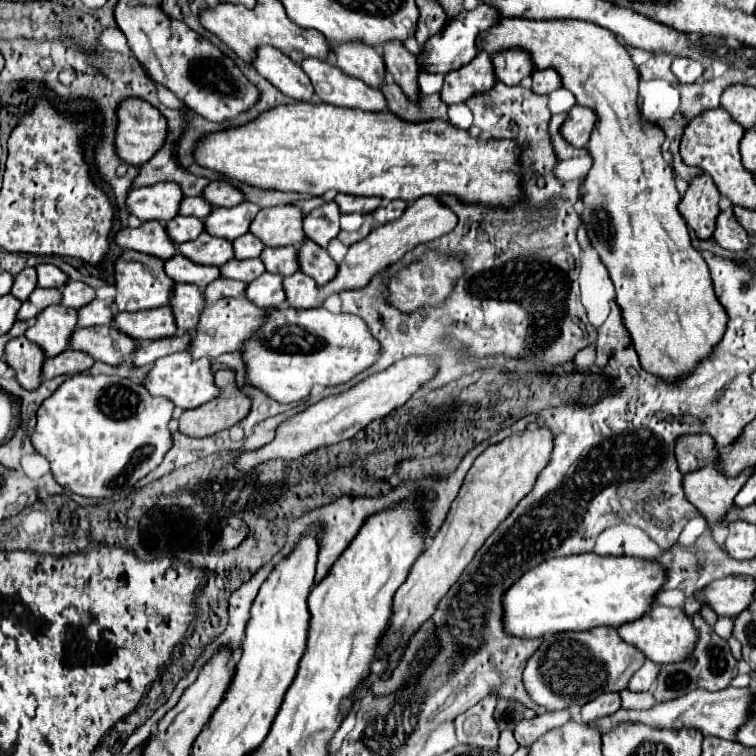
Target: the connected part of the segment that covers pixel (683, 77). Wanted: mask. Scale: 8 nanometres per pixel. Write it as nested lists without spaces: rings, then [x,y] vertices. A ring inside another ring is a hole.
[[[676,58],[672,62],[672,72],[682,84],[690,84],[690,82],[696,82],[704,74],[704,66],[700,62],[696,62],[696,60]]]

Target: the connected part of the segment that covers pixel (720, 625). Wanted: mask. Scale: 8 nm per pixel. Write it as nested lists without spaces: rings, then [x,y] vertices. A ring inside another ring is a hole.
[[[718,616],[718,620],[719,621],[715,623],[713,630],[721,638],[728,640],[731,635],[734,619],[730,617]]]

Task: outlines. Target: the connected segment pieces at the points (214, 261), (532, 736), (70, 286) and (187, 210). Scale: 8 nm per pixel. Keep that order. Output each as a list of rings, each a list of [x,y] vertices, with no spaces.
[[[204,232],[200,234],[200,238],[180,244],[178,252],[202,266],[222,266],[232,258],[232,244],[228,240],[214,238]]]
[[[566,710],[562,712],[544,712],[538,714],[530,720],[520,720],[518,726],[514,728],[514,738],[520,746],[532,746],[532,742],[536,742],[540,736],[544,736],[546,732],[564,726],[570,720],[570,714]]]
[[[68,280],[60,288],[60,292],[62,292],[60,304],[62,306],[68,306],[68,308],[74,308],[74,310],[78,310],[84,304],[88,304],[88,302],[94,300],[94,288],[90,288],[84,282],[78,282],[78,280]]]
[[[182,198],[178,214],[180,216],[194,216],[194,218],[202,220],[210,210],[212,210],[212,206],[204,198]]]

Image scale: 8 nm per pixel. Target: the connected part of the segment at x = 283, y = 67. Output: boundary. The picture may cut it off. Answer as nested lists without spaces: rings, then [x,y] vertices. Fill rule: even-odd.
[[[260,46],[254,68],[270,84],[274,84],[282,94],[286,94],[294,100],[300,100],[300,102],[312,100],[314,88],[310,84],[310,78],[304,74],[304,70],[298,64],[294,64],[280,50],[276,50],[272,46]]]

